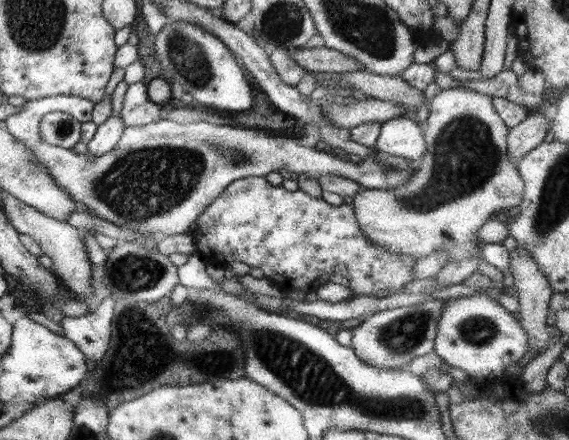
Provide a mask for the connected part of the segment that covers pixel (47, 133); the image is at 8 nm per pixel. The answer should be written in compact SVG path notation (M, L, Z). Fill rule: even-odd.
M56 111L46 113L38 122L42 142L58 148L72 148L80 140L81 123L70 115Z

